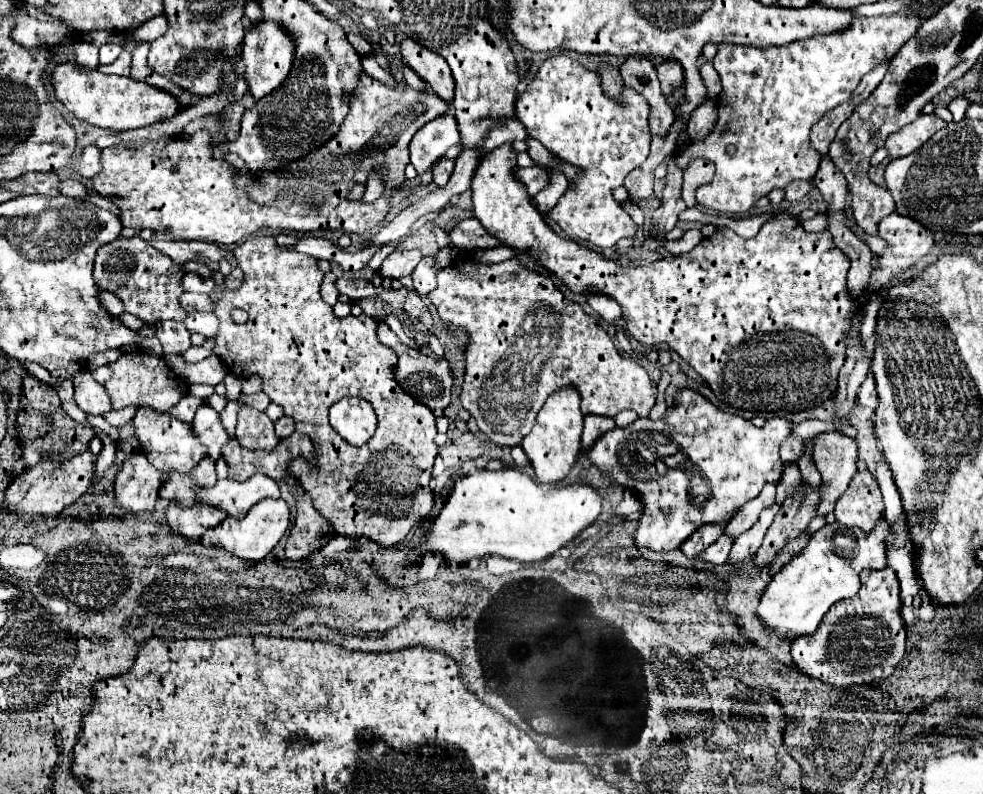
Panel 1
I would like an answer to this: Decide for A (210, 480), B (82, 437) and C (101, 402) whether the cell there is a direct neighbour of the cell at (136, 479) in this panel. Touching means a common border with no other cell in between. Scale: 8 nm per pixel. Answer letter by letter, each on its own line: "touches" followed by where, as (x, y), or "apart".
A: apart
B: apart
C: apart

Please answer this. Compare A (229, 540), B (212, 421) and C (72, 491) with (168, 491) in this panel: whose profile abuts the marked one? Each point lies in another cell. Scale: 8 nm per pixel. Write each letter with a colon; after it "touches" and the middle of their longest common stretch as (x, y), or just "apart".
A: apart
B: apart
C: apart

